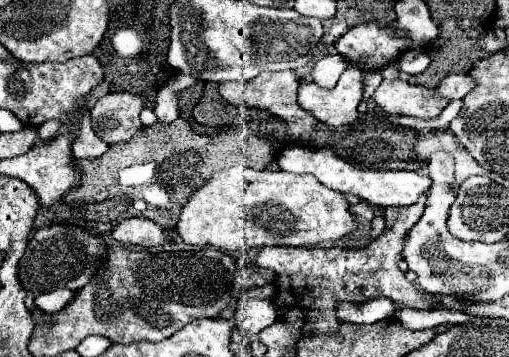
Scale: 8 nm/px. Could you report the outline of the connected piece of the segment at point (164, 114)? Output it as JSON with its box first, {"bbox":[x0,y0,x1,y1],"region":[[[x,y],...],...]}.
{"bbox":[154,74,196,124],"region":[[[180,74],[158,92],[154,112],[162,124],[172,124],[178,118],[178,92],[190,88],[192,84],[196,84],[196,78],[188,74]]]}

